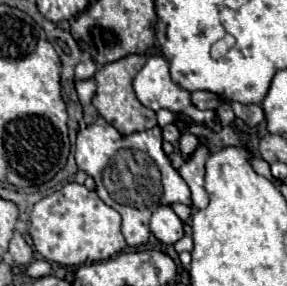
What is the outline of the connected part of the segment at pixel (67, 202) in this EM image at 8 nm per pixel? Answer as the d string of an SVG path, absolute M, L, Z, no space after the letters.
M68 183L32 207L30 235L36 251L46 261L62 267L78 267L82 263L110 259L126 247L126 241L120 233L120 223L120 213L108 207L96 195L96 191L88 191L80 183Z

